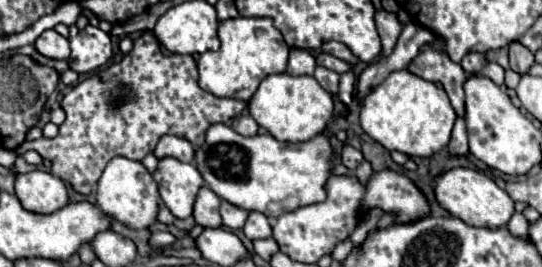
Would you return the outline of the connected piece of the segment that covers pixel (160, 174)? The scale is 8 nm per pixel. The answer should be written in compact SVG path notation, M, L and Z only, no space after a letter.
M163 158L159 160L153 178L159 186L159 196L171 214L175 218L189 218L193 214L195 196L203 184L197 168L179 162L177 158Z

